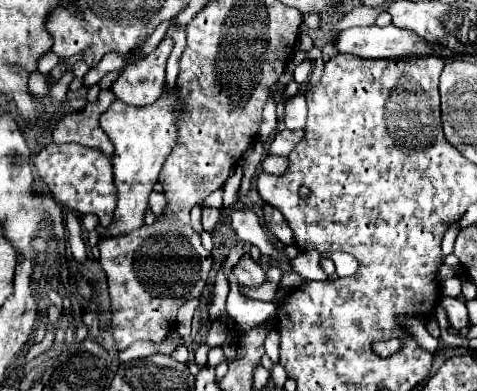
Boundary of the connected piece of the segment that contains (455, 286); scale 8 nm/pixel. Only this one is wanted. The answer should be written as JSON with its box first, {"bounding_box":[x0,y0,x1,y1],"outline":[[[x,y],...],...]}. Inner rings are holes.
{"bounding_box":[443,277,461,297],"outline":[[[451,277],[451,279],[447,279],[447,281],[443,281],[443,295],[447,295],[447,297],[459,297],[461,295],[461,281],[459,281],[459,277]]]}

